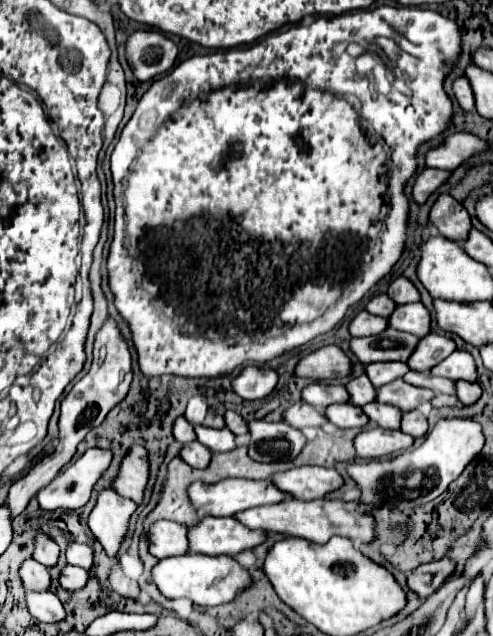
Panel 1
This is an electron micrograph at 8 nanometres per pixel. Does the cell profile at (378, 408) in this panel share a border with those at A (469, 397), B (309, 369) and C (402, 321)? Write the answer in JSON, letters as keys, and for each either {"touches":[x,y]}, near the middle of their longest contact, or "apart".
{"A":"apart","B":"apart","C":"apart"}

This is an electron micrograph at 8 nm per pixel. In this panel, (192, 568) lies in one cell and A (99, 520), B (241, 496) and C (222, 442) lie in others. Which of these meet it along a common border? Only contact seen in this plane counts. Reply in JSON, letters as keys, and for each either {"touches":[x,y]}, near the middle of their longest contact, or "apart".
{"A":"apart","B":"apart","C":"apart"}

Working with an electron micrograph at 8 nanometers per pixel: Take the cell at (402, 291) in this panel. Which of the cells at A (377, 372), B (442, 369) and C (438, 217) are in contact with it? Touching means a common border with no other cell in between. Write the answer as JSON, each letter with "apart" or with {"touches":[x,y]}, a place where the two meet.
{"A":"apart","B":"apart","C":"apart"}

